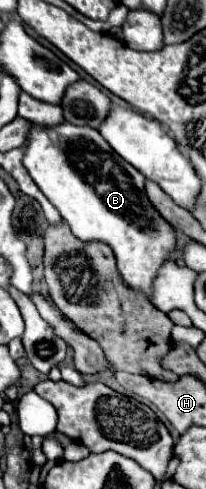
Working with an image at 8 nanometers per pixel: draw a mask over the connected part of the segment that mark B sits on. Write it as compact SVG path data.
M62 122L56 126L30 124L24 144L24 168L58 208L72 234L84 242L106 242L118 260L124 282L150 294L152 280L174 250L174 228L154 210L144 190L144 176L122 160L90 126Z

